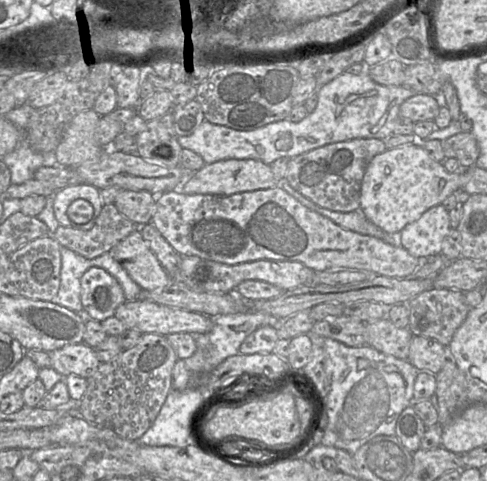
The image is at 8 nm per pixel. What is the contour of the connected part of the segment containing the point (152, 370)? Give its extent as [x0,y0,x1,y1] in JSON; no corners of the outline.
[77,334,178,441]

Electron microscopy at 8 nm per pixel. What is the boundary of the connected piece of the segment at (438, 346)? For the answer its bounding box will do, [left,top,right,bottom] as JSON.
[408,335,446,375]

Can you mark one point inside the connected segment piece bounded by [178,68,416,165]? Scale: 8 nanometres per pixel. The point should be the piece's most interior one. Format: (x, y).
(351, 106)

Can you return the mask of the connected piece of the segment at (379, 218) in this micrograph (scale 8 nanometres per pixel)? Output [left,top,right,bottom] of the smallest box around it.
[360,144,464,234]

